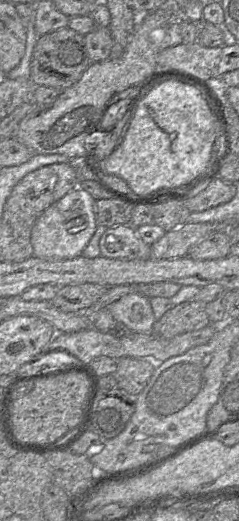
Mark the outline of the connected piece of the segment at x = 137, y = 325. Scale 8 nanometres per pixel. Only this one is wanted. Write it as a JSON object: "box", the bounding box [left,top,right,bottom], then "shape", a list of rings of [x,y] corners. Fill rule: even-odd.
{"box":[106,293,156,334],"shape":[[[130,293],[106,307],[112,316],[131,332],[152,334],[156,322],[148,297],[141,293]]]}

